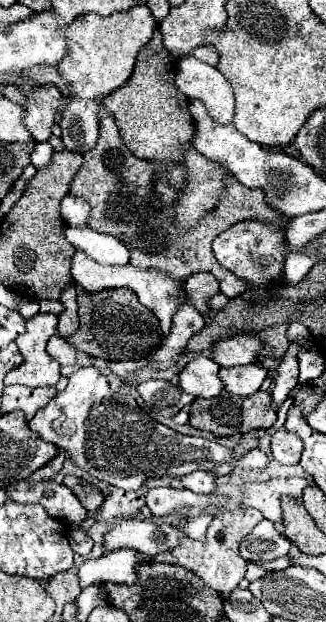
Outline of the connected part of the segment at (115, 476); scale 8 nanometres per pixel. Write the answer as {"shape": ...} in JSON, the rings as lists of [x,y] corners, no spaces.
{"shape":[[[80,368],[68,378],[66,390],[58,392],[46,406],[42,406],[36,416],[30,420],[30,428],[34,428],[40,438],[46,438],[48,442],[54,442],[58,448],[64,448],[70,460],[86,470],[90,478],[98,482],[106,482],[112,486],[118,486],[122,490],[138,490],[146,480],[160,478],[160,476],[186,476],[194,470],[214,470],[222,462],[230,462],[232,466],[242,468],[266,468],[268,458],[260,450],[250,450],[242,458],[232,458],[232,450],[226,446],[220,446],[218,442],[206,440],[206,438],[192,438],[182,436],[180,432],[174,432],[158,422],[154,422],[150,416],[142,414],[142,410],[132,408],[132,398],[120,398],[114,390],[110,390],[110,384],[104,374],[100,374],[96,368]]]}

